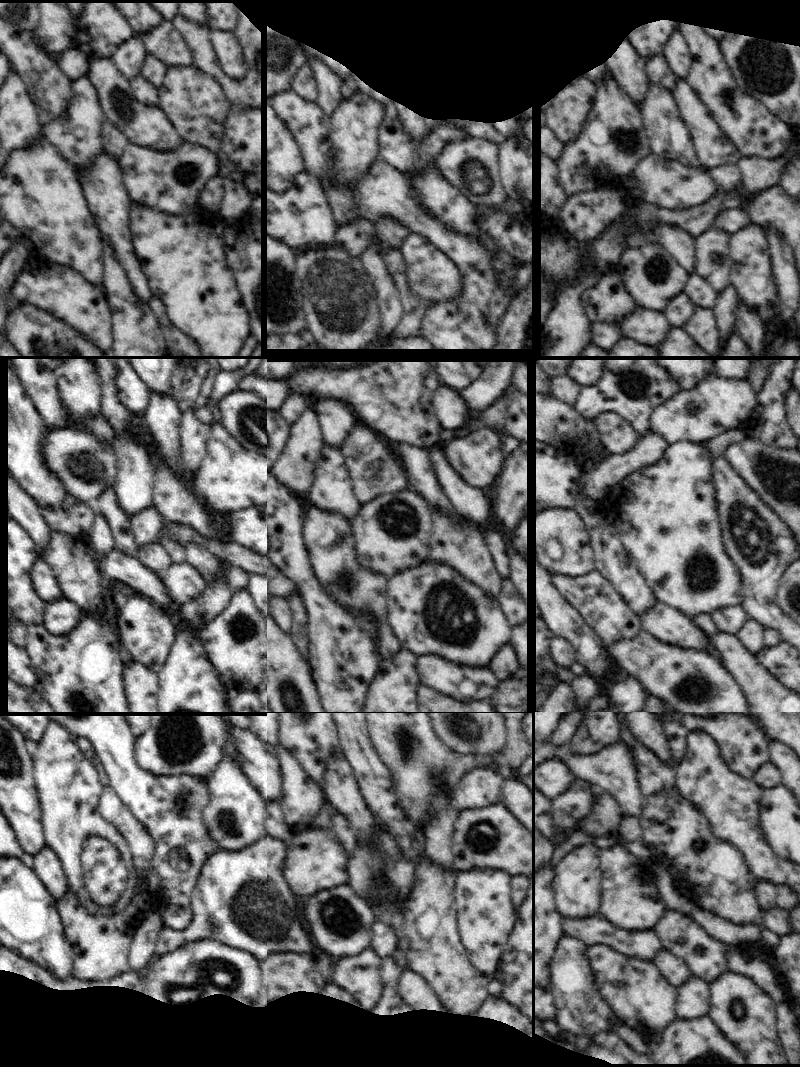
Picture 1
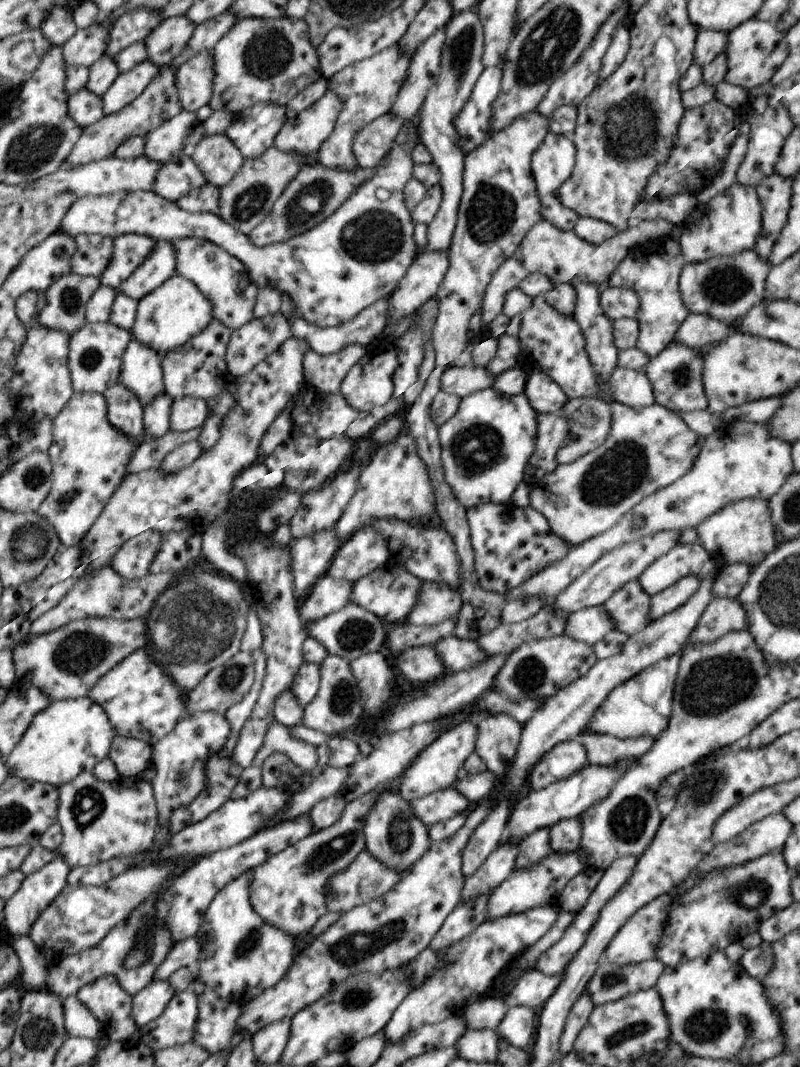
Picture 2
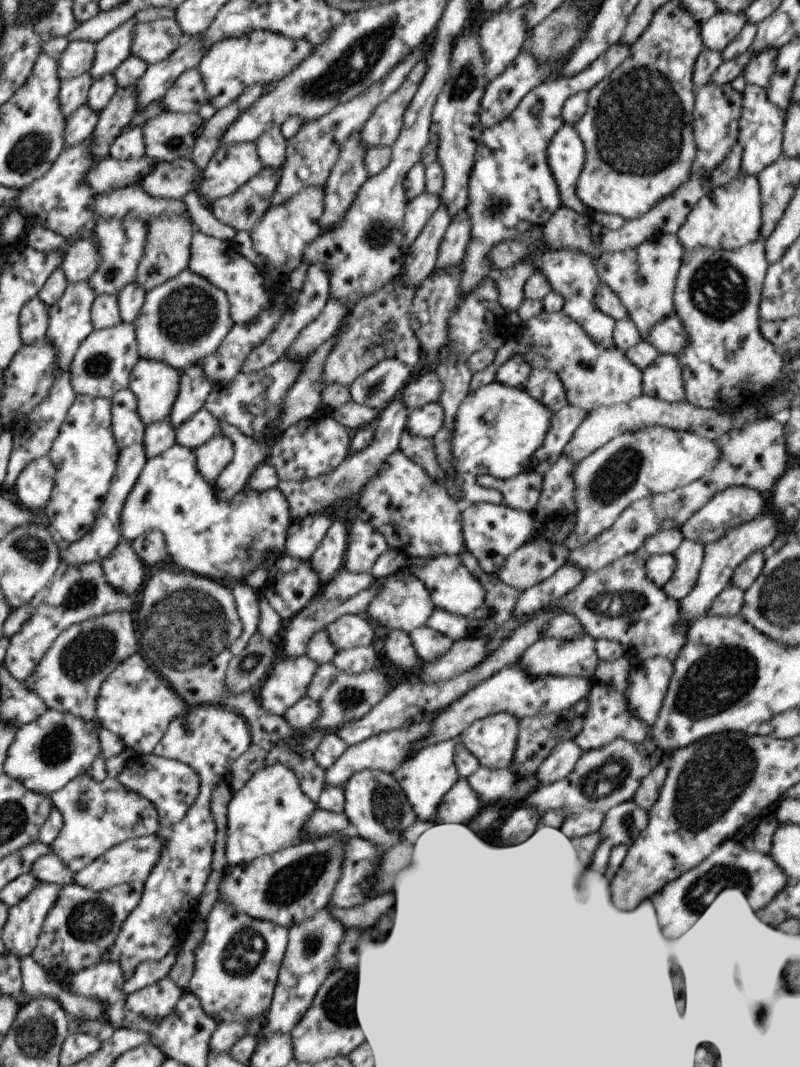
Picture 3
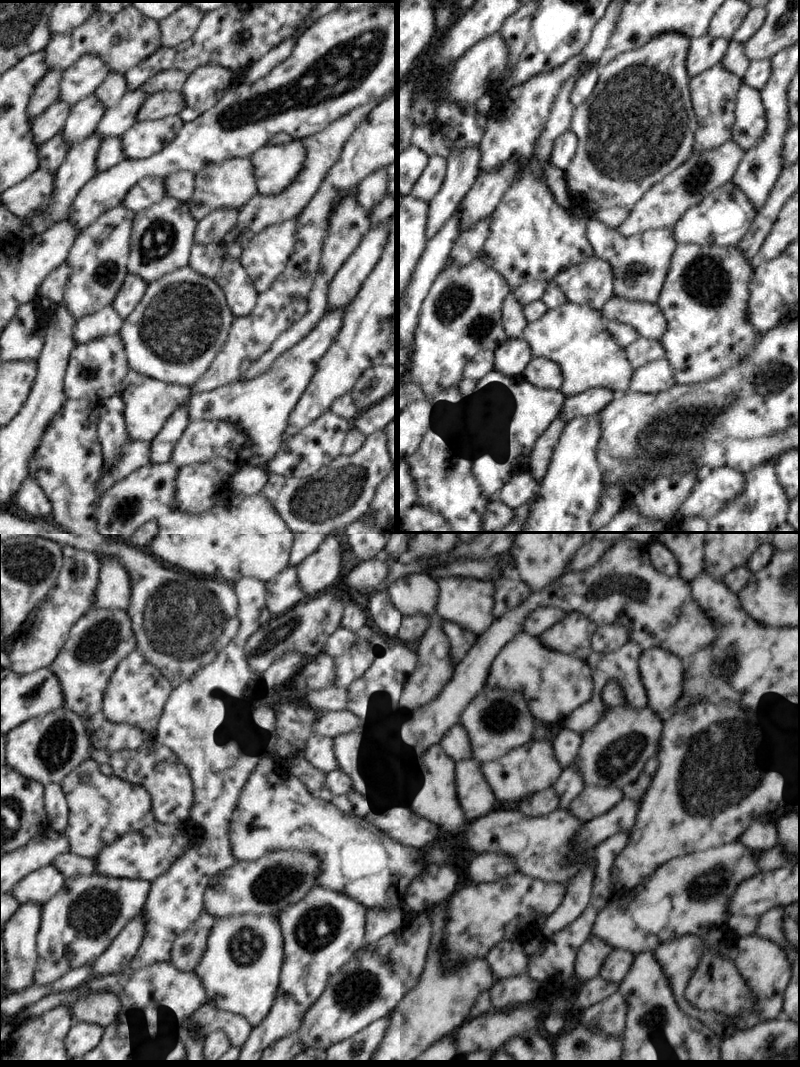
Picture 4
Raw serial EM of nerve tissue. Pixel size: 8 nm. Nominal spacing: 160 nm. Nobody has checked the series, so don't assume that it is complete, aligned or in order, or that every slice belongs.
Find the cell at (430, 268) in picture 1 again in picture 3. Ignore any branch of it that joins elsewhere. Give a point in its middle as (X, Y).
(123, 569)

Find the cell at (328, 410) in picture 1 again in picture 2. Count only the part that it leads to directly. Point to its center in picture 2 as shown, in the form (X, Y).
(328, 596)

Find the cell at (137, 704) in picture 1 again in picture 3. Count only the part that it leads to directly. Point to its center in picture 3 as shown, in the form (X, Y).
(607, 718)

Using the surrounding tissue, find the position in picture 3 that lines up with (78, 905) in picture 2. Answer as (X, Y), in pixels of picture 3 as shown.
(72, 909)

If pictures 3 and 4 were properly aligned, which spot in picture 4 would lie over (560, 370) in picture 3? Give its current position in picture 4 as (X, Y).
(558, 367)

